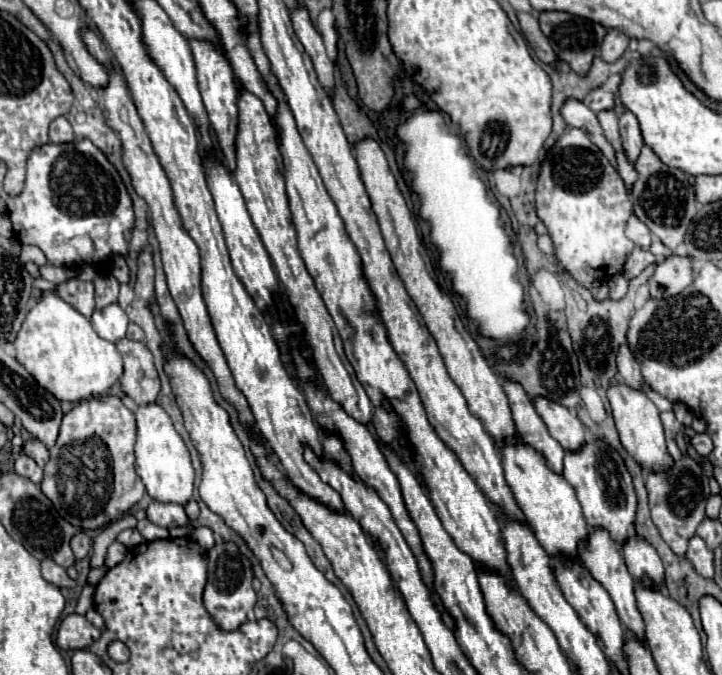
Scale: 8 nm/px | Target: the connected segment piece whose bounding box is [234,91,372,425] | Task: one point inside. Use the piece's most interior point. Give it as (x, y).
(259, 174)

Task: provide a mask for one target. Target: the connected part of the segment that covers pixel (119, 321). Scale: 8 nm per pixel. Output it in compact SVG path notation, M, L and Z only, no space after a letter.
M112 303L108 307L104 307L102 311L94 311L90 317L96 333L110 341L110 343L118 343L120 339L126 337L126 329L128 329L128 317L126 313L120 309L118 303Z

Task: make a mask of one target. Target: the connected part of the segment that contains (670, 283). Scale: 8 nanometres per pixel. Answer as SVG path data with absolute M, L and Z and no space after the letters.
M670 255L656 265L654 275L650 277L650 295L666 299L678 295L694 281L694 265L688 255Z

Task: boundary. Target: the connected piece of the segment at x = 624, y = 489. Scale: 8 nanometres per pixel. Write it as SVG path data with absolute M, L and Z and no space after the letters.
M604 439L588 441L576 451L566 451L562 475L576 489L588 527L608 529L612 539L622 545L626 537L632 533L630 529L634 523L636 493L632 487L632 477L618 451L614 451Z

